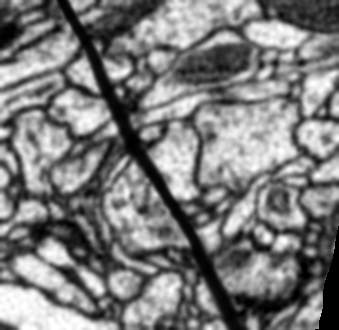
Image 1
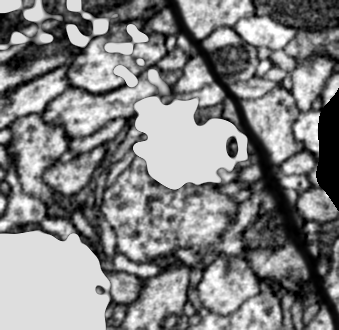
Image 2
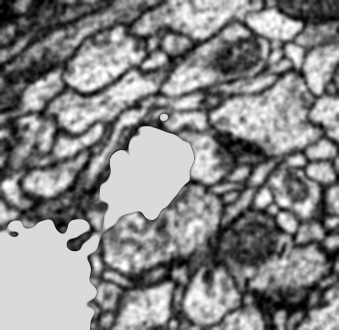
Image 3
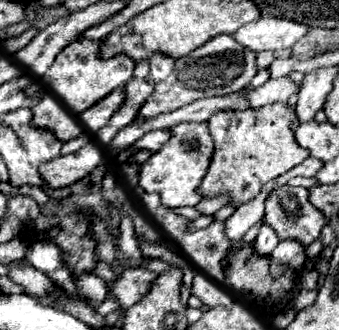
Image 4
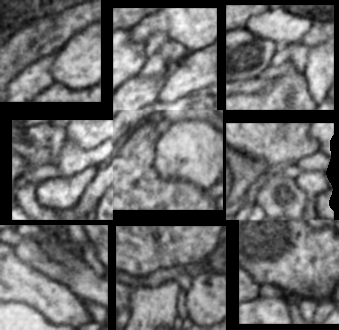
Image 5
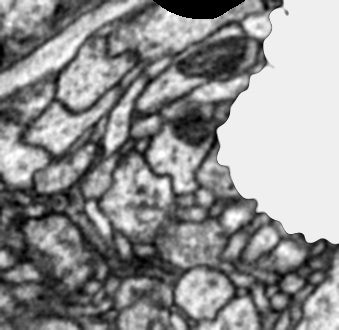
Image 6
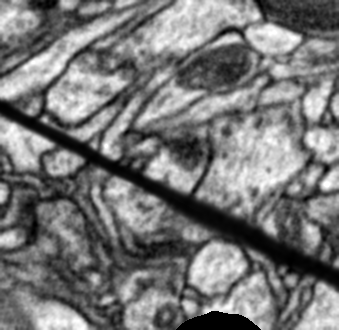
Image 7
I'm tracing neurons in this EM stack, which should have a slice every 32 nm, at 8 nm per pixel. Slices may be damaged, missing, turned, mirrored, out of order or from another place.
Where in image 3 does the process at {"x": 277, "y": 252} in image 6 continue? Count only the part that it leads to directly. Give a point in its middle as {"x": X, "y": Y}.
{"x": 310, "y": 232}

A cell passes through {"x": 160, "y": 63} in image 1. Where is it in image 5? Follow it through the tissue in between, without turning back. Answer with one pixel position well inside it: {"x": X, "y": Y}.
{"x": 174, "y": 49}

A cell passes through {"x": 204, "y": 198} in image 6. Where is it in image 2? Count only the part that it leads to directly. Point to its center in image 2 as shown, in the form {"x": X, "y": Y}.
{"x": 253, "y": 174}

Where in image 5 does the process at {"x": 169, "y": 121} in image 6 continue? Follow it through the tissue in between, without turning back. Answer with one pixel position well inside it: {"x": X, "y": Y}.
{"x": 196, "y": 149}

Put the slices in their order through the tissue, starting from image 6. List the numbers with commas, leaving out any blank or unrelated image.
6, 7, 4, 1, 2, 3, 5

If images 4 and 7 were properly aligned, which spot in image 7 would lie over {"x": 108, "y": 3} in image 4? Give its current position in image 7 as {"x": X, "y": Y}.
{"x": 115, "y": 13}

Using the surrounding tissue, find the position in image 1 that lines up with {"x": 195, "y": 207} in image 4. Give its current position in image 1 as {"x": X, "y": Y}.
{"x": 189, "y": 203}

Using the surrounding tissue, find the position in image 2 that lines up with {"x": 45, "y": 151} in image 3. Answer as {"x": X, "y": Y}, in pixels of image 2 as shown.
{"x": 59, "y": 150}

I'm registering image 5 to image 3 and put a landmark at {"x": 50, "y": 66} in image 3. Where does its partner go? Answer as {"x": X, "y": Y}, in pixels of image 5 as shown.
{"x": 35, "y": 59}

